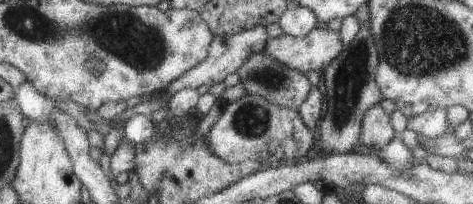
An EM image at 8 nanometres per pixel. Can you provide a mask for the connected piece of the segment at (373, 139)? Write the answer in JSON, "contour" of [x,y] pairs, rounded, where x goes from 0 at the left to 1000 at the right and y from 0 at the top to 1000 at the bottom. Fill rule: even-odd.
{"contour":[[[801,515],[770,544],[755,706],[767,706],[786,735],[805,735],[835,672],[822,608],[822,569]]]}

